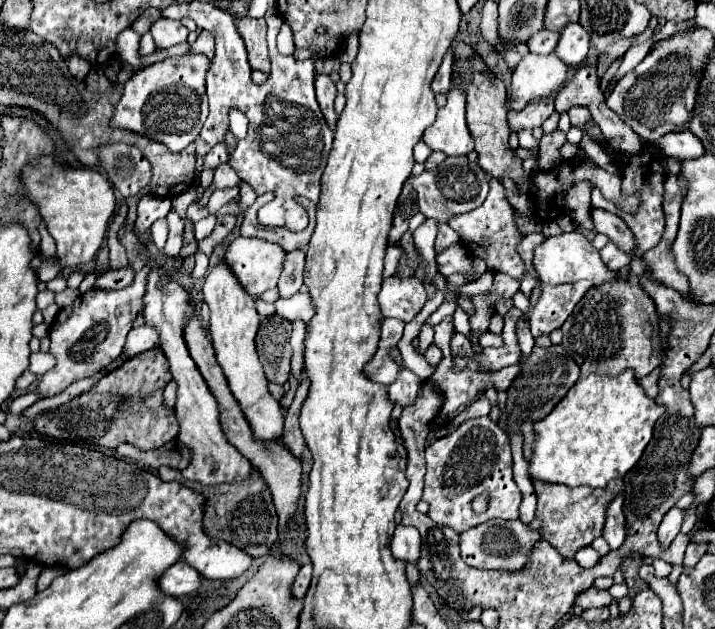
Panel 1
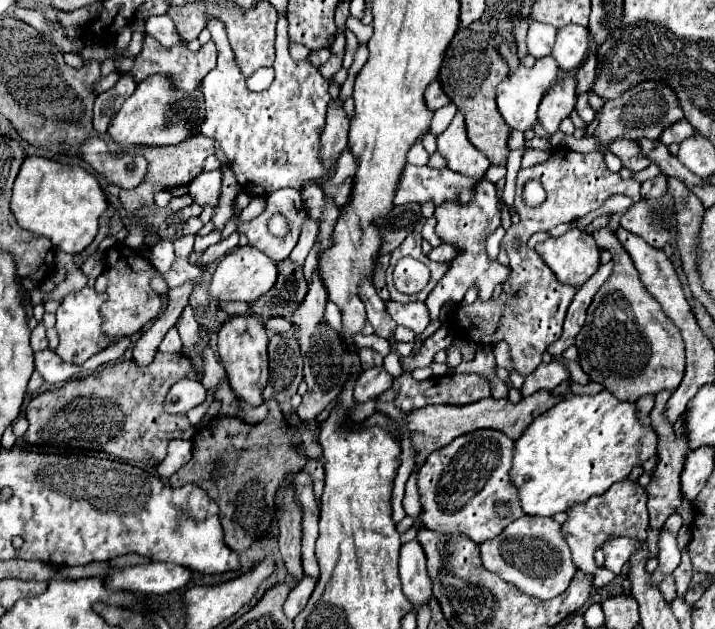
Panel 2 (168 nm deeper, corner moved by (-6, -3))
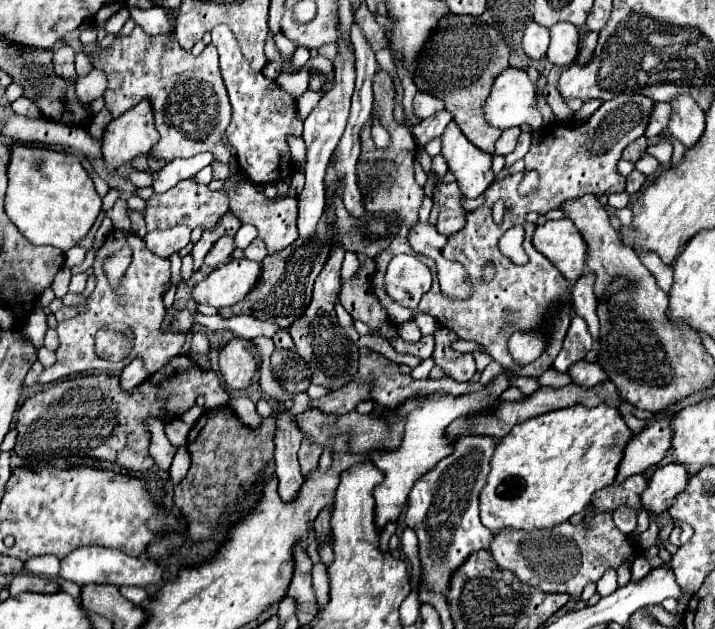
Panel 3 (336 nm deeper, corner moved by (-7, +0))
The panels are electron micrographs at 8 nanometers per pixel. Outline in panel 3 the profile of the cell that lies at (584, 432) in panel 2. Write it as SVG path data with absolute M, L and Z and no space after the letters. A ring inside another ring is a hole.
M585 406L563 408L535 416L523 424L517 424L501 442L497 444L491 458L491 474L481 490L481 522L493 534L501 530L533 530L533 528L553 528L567 522L573 514L583 512L591 496L613 484L619 458L631 440L631 430L623 422L617 410L609 406L597 406L587 410Z

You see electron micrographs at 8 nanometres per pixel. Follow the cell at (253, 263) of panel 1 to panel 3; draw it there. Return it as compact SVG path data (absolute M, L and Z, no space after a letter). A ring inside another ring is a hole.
M247 258L229 260L227 264L213 270L201 282L195 284L191 296L197 304L207 304L213 308L233 306L249 294L259 276L259 264Z

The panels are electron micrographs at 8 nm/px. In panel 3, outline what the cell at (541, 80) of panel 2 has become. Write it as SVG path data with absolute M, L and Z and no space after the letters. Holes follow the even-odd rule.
M507 68L507 70L503 70L495 78L493 90L487 96L487 100L485 100L483 112L485 112L487 124L491 124L491 126L495 126L499 130L507 130L507 128L521 126L521 124L529 124L531 130L539 130L543 126L543 118L541 118L541 114L537 110L533 82L529 80L527 72L525 70L519 70L519 68Z

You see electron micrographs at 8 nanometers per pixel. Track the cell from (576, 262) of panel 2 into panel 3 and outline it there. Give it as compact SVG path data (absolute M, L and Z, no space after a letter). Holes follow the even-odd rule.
M567 218L549 220L543 226L537 226L533 234L533 246L553 262L553 266L569 280L575 282L585 268L585 242Z

